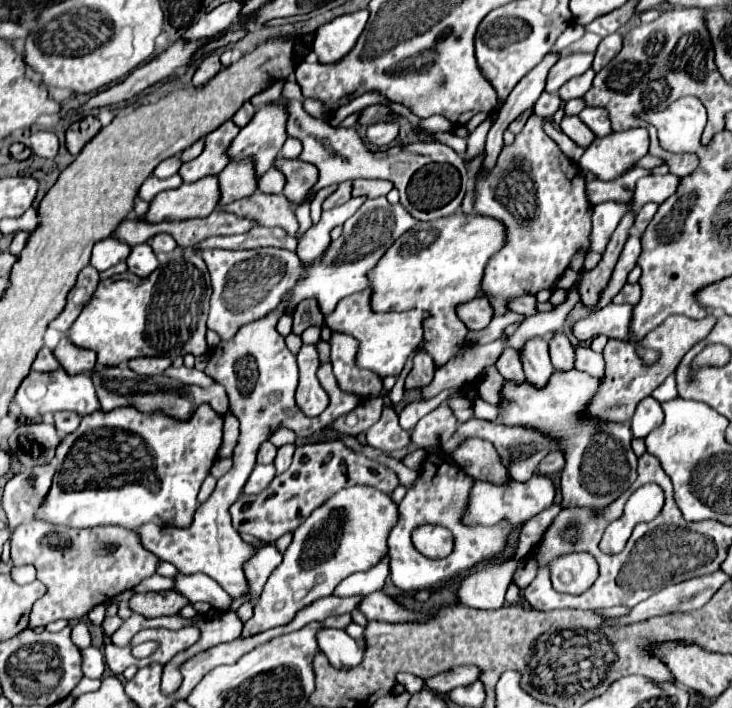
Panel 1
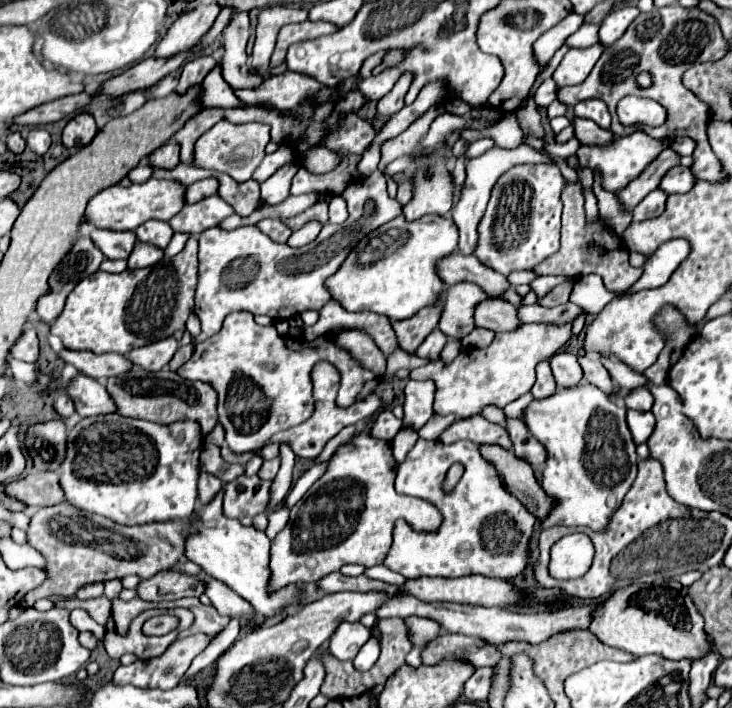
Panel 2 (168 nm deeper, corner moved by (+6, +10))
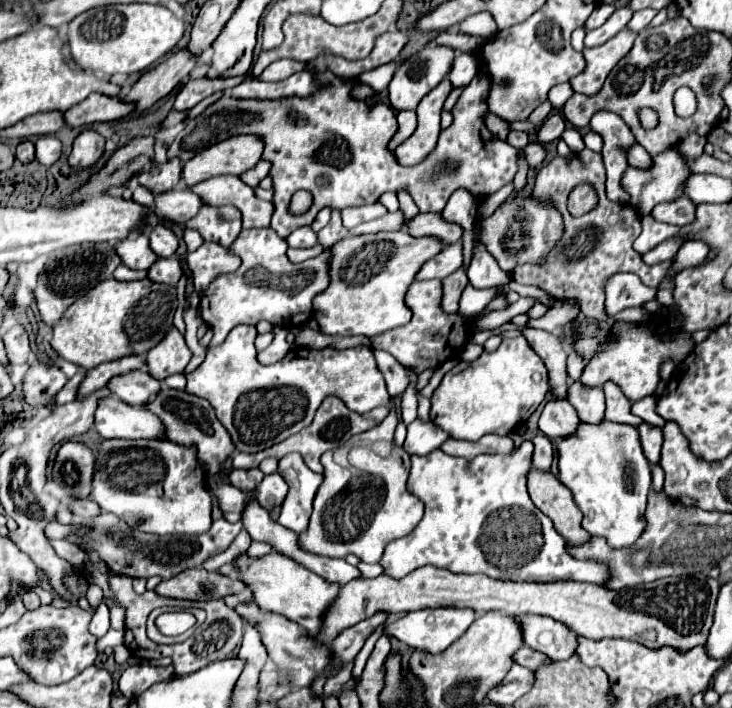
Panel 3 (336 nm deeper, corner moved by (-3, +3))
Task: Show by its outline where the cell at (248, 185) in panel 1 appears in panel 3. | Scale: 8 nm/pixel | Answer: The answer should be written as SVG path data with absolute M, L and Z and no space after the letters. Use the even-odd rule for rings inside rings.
M187 189L167 191L155 199L157 215L165 219L173 219L179 225L185 225L191 217L195 217L203 205L205 201Z

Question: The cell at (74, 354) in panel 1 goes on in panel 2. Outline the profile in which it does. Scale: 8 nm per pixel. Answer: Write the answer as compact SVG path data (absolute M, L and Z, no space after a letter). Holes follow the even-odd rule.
M62 350L60 360L72 364L78 372L94 378L94 380L106 380L110 376L120 376L122 372L128 372L132 368L130 360L122 354L92 354L92 352L74 352L74 350Z

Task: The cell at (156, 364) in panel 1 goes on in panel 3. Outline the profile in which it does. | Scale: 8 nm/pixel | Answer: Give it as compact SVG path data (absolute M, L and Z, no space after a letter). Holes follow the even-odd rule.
M173 327L159 345L155 345L151 351L145 353L145 365L147 371L163 381L173 373L181 373L185 371L187 363L191 359L191 351L185 345L183 335Z

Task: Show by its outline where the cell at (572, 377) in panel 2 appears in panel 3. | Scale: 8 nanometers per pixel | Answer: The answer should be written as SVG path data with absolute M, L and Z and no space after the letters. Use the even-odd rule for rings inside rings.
M575 381L567 389L567 399L585 423L599 423L605 415L605 397L601 387L587 387L581 381Z

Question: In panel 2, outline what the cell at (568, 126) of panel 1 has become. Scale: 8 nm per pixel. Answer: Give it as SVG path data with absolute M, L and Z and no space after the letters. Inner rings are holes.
M582 118L574 120L574 128L576 128L576 138L580 140L582 146L606 146L616 138L610 130L604 130L598 124Z

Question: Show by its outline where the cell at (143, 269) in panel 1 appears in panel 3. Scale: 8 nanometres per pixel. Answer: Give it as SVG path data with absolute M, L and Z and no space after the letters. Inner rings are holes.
M167 257L167 259L157 259L149 271L147 277L155 283L167 283L167 285L177 285L177 281L181 279L181 265L177 265L175 257Z

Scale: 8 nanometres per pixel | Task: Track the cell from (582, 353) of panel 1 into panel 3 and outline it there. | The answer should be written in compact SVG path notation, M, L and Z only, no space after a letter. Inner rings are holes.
M605 383L603 385L605 399L607 399L607 409L605 417L615 423L629 423L629 425L639 425L643 419L631 413L631 401L625 399L623 391L619 391L617 383Z

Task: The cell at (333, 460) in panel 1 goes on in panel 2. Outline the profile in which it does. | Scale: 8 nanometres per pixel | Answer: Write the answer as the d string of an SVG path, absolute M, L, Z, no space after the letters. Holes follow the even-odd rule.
M240 476L224 484L224 514L238 520L260 514L268 504L270 484L258 476Z

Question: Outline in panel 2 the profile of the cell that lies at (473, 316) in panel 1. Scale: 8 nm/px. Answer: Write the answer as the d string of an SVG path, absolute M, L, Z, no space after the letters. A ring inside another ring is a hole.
M504 300L480 302L476 306L474 320L476 320L476 326L482 326L494 332L510 332L522 324L518 318L518 308Z

